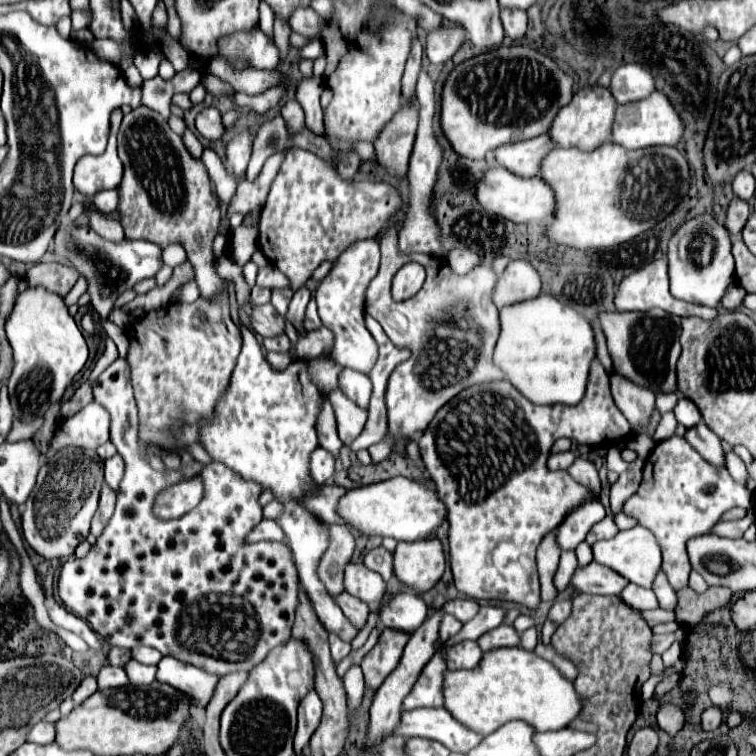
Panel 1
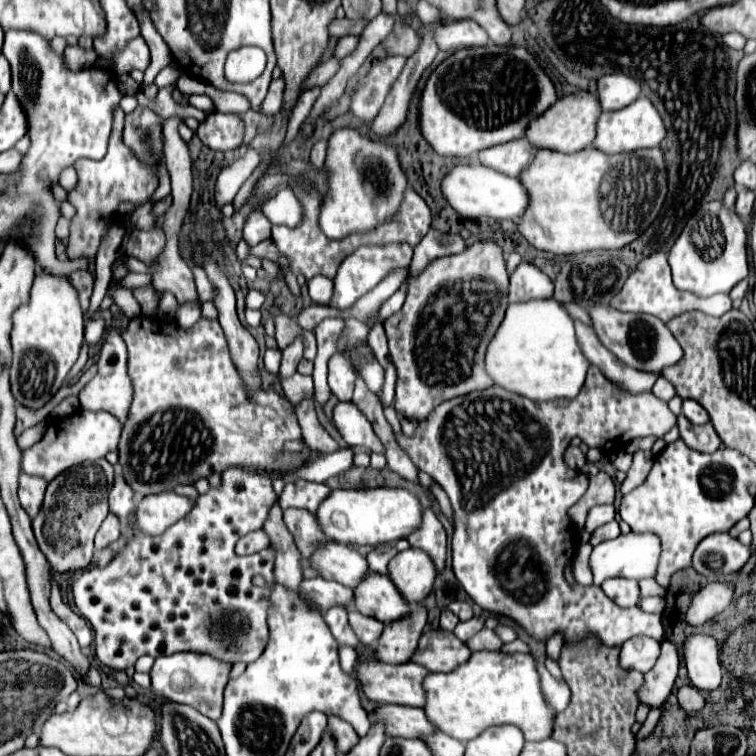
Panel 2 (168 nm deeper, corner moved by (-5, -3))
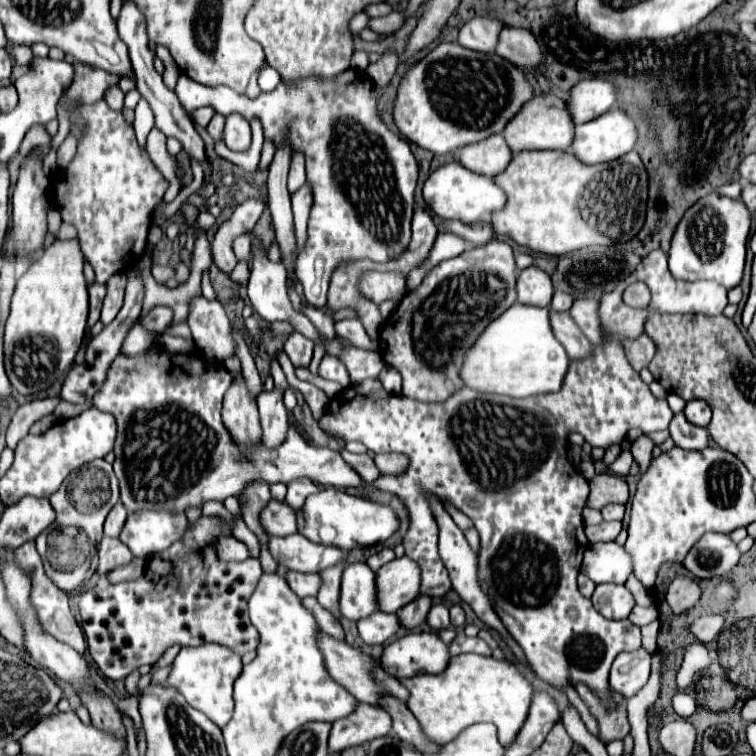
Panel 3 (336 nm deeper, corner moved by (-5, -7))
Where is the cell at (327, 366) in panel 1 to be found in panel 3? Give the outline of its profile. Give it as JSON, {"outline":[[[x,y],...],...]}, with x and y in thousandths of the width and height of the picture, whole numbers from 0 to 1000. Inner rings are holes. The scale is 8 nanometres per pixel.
{"outline":[[[385,440],[377,448],[374,464],[382,470],[382,475],[390,485],[409,485],[411,472],[414,472],[414,451],[401,446],[398,440]]]}

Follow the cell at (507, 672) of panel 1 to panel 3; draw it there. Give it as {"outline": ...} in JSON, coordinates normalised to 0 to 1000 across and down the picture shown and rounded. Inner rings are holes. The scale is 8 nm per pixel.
{"outline":[[[626,864],[604,866],[594,874],[589,890],[552,893],[530,898],[541,911],[541,940],[552,948],[560,967],[578,983],[594,983],[610,964],[628,956],[652,956],[660,967],[663,983],[671,988],[681,980],[694,948],[700,946],[705,909],[689,888],[673,874],[636,869]]]}

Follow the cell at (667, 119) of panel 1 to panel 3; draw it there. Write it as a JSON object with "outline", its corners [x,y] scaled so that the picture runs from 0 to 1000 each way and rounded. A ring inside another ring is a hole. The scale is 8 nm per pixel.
{"outline":[[[808,144],[806,149],[798,149],[795,155],[779,160],[779,163],[771,163],[771,165],[763,165],[761,171],[761,187],[758,187],[758,205],[776,216],[776,218],[787,218],[787,216],[803,216],[803,213],[811,213],[832,200],[837,200],[840,189],[845,184],[845,173],[843,173],[843,165],[840,160],[821,144]]]}

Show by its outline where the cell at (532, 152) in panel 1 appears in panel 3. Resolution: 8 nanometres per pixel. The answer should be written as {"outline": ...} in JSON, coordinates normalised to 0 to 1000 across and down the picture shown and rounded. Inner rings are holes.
{"outline":[[[652,179],[644,181],[636,189],[628,192],[618,192],[615,197],[607,200],[607,213],[634,229],[634,231],[644,231],[644,234],[657,234],[657,229],[665,229],[668,221],[676,213],[676,197],[668,189],[665,179]]]}

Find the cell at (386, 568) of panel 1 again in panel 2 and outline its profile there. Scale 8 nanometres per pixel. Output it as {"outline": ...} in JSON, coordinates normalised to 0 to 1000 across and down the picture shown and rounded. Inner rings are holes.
{"outline":[[[512,718],[512,721],[499,721],[488,734],[485,734],[485,745],[488,753],[493,758],[512,758],[512,745],[525,734],[522,721]]]}

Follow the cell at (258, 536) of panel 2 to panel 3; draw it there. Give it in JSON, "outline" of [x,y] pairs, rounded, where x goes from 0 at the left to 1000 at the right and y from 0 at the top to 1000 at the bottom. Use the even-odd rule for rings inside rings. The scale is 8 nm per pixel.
{"outline":[[[292,710],[287,731],[295,742],[324,742],[332,737],[329,724],[321,716],[313,716],[311,710]]]}

